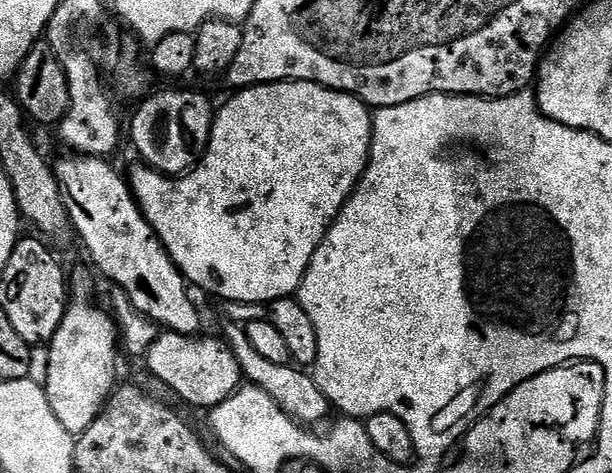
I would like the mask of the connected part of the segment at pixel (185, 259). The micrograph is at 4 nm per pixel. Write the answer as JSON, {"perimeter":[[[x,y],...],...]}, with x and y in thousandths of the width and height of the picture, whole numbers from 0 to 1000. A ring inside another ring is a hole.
{"perimeter":[[[472,171],[467,175],[423,175],[420,184],[402,184],[384,195],[386,201],[366,228],[355,233],[351,237],[350,249],[346,254],[346,288],[340,300],[340,317],[335,319],[333,328],[327,336],[325,345],[310,362],[302,362],[299,370],[291,370],[286,374],[276,374],[265,368],[263,362],[252,362],[247,353],[240,349],[227,349],[212,368],[212,393],[216,397],[217,412],[222,414],[224,429],[229,431],[229,448],[235,452],[235,465],[240,467],[250,484],[255,486],[255,497],[265,510],[265,518],[278,535],[278,543],[284,552],[284,560],[289,569],[301,579],[302,592],[315,609],[328,607],[333,615],[342,615],[346,624],[355,624],[356,630],[366,632],[373,641],[426,641],[433,645],[441,645],[451,632],[467,632],[482,626],[490,611],[490,596],[493,586],[500,577],[500,569],[507,560],[507,552],[513,543],[513,535],[520,526],[520,518],[526,518],[526,510],[533,501],[533,493],[539,484],[539,476],[552,459],[552,450],[562,438],[562,427],[575,414],[575,404],[582,397],[582,389],[587,387],[595,364],[601,357],[601,338],[608,326],[608,247],[609,237],[605,233],[600,218],[592,216],[583,201],[574,201],[564,192],[547,192],[538,184],[529,184],[525,175],[493,175],[489,171]]]}

